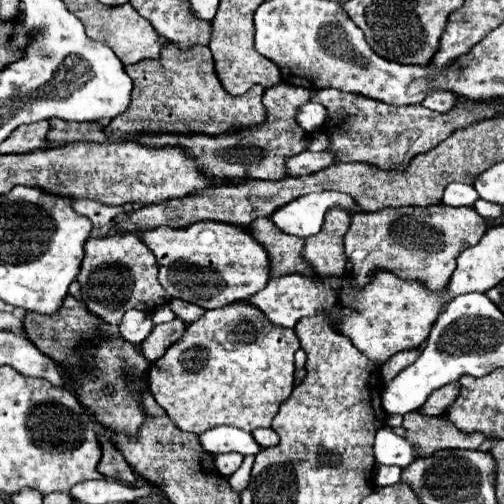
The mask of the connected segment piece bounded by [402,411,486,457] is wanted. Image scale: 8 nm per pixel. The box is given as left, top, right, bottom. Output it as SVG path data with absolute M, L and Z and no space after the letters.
M412 411L410 415L404 415L402 427L406 429L404 439L408 439L410 443L416 443L416 451L420 451L418 457L434 455L440 449L478 449L480 443L486 441L486 437L482 433L464 435L456 427L452 427L448 421L444 421L442 417L428 417L428 415L422 415L418 411Z

